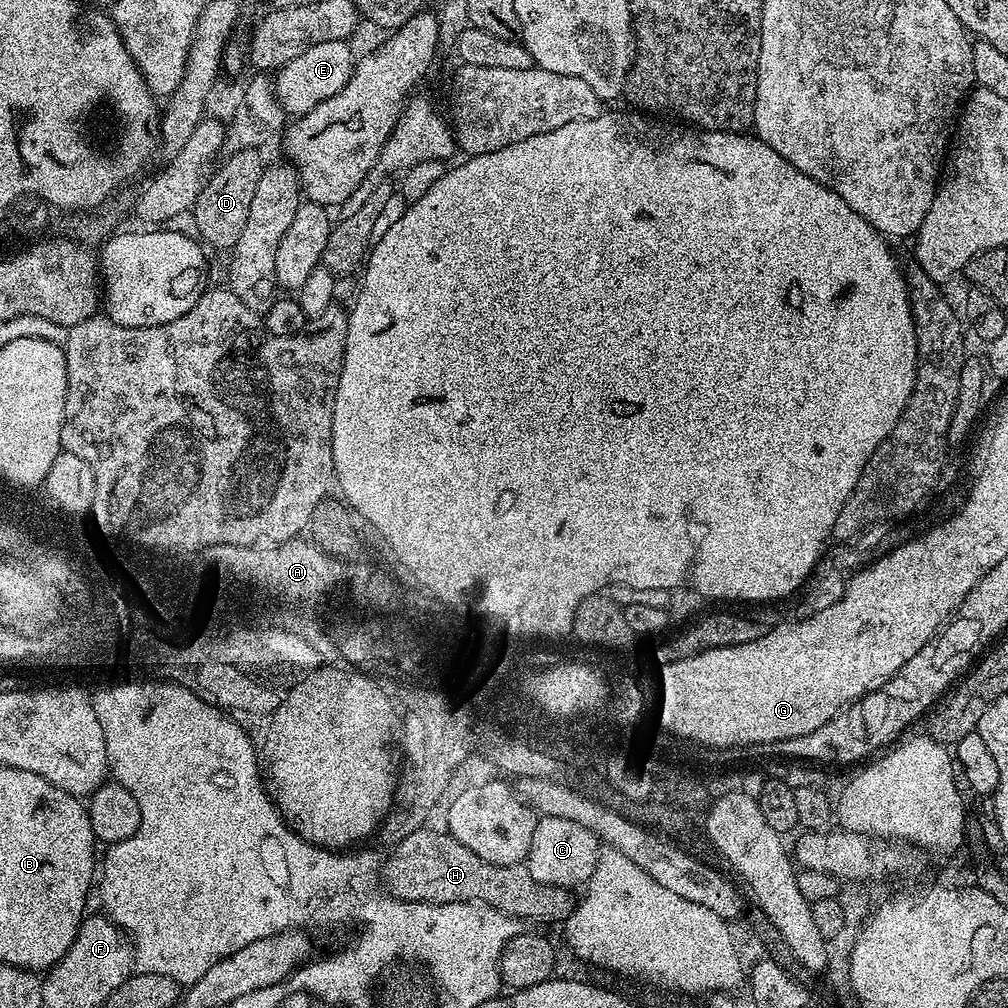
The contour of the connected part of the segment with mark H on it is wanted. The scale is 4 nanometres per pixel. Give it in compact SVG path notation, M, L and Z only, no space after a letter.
M419 828L414 834L406 834L389 852L392 853L382 860L382 884L399 900L421 900L427 904L470 900L502 910L521 922L537 920L540 924L563 922L574 907L574 896L572 900L569 889L538 882L523 863L495 864L478 858L474 850L462 846L447 830Z

